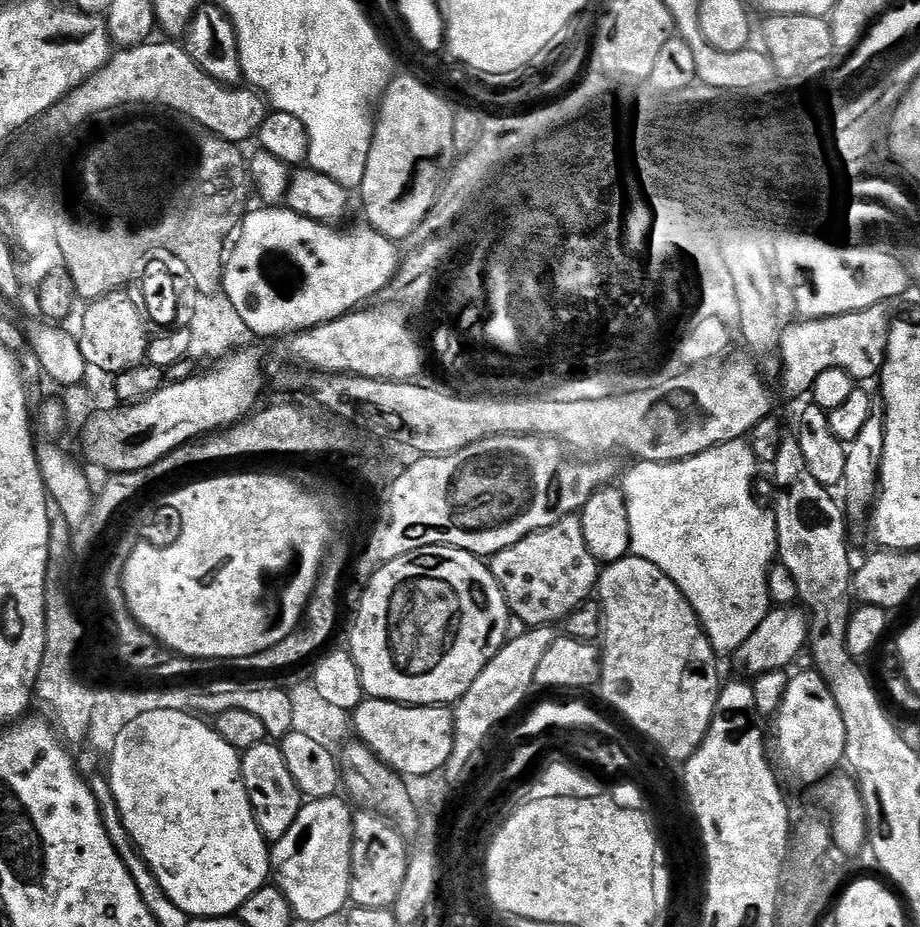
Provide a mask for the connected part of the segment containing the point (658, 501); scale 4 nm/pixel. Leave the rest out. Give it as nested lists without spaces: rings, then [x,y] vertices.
[[[730,438],[725,444],[716,444],[712,448],[707,448],[702,454],[688,456],[684,460],[672,460],[668,464],[640,460],[633,464],[636,465],[625,474],[624,484],[622,483],[626,518],[630,522],[631,555],[646,558],[646,562],[658,566],[658,570],[662,570],[662,574],[666,574],[666,578],[670,578],[670,582],[674,582],[674,586],[678,586],[678,590],[686,598],[686,602],[690,604],[694,614],[700,620],[700,625],[704,627],[704,632],[712,643],[712,649],[717,654],[736,653],[742,646],[742,642],[746,642],[746,638],[750,638],[750,634],[754,634],[754,630],[758,630],[758,626],[767,618],[773,607],[772,595],[768,592],[768,572],[774,567],[774,561],[778,556],[776,551],[776,517],[769,509],[767,512],[752,497],[752,479],[756,476],[756,468],[758,469],[756,455],[752,452],[747,439]]]

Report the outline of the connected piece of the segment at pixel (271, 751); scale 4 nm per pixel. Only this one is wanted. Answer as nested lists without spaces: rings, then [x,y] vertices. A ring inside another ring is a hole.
[[[265,742],[254,746],[243,753],[240,769],[246,786],[246,794],[250,794],[250,806],[254,810],[254,818],[258,822],[258,830],[262,830],[264,839],[275,842],[294,826],[294,818],[298,818],[302,797],[298,786],[286,767],[286,758],[282,758],[279,743]]]

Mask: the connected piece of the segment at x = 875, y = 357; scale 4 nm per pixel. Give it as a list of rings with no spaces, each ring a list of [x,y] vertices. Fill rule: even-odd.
[[[875,304],[866,310],[858,310],[850,314],[827,316],[817,320],[797,319],[783,329],[780,334],[778,355],[782,365],[782,381],[784,388],[792,396],[811,393],[818,374],[825,370],[846,370],[853,381],[875,381],[884,365],[884,351],[888,341],[888,316],[884,304]]]

